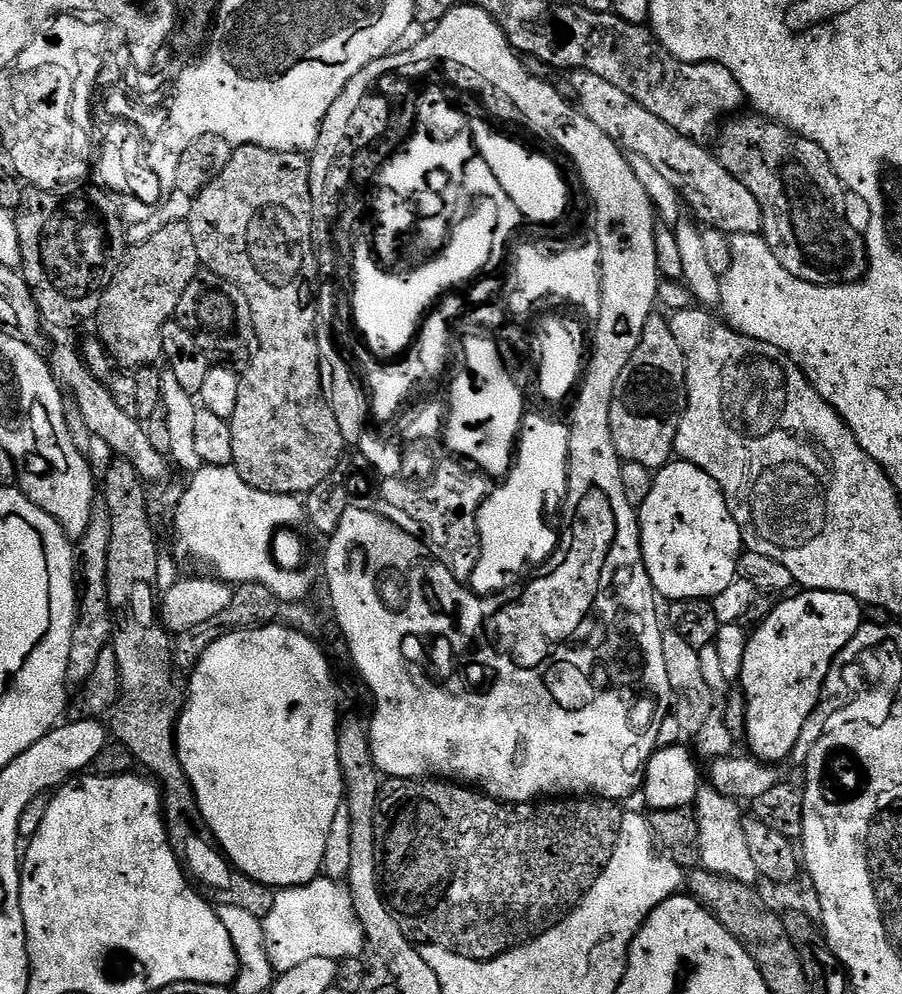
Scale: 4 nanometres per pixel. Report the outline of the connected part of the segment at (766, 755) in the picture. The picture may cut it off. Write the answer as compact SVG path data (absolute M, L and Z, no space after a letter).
M800 590L781 600L784 601L781 604L779 601L749 635L738 681L748 703L746 744L752 747L749 748L751 755L757 760L773 766L779 765L779 760L787 761L791 757L802 728L806 726L806 718L810 718L814 706L818 706L826 674L832 669L836 655L844 649L846 642L850 642L850 638L854 638L862 623L862 605L850 594Z

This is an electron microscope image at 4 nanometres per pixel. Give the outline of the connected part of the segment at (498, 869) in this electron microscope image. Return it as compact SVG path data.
M417 778L414 780L396 780L393 788L387 789L381 799L376 818L376 869L380 871L380 887L384 893L384 904L394 914L394 922L402 926L402 934L417 946L433 944L442 946L459 956L471 960L493 960L507 952L513 952L531 940L559 924L569 912L574 911L582 898L598 882L602 870L618 846L618 834L622 830L624 812L621 805L614 800L599 798L560 798L555 802L529 802L526 804L509 804L493 800L491 796L449 782L444 778Z

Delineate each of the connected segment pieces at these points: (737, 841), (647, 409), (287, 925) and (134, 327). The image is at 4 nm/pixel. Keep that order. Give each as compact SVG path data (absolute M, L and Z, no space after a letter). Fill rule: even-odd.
M711 786L701 787L694 801L694 811L700 831L700 864L703 871L713 872L743 884L755 885L761 879L758 866L750 855L750 845L746 842L745 813L740 813L741 805Z
M654 314L646 322L642 330L642 338L630 358L626 362L626 370L622 370L622 378L618 378L618 386L614 386L614 398L610 402L610 434L614 442L614 450L621 461L638 462L638 466L646 466L659 470L673 459L676 450L678 426L684 417L688 405L688 363L684 357L682 346L678 346L678 338L674 338L671 323L660 314Z
M317 878L308 884L279 889L274 898L274 910L263 917L262 923L266 954L277 973L294 970L298 962L306 962L309 958L330 958L339 962L360 956L366 948L352 895L338 880Z
M174 222L170 226L162 226L162 230L156 231L155 234L150 234L150 238L146 238L146 242L142 242L141 244L133 244L127 249L127 251L125 251L124 259L121 260L120 267L117 268L114 278L110 282L110 286L102 298L100 308L94 317L94 325L96 324L95 335L104 343L109 357L111 357L113 361L117 360L117 362L124 367L121 369L144 370L149 366L156 366L152 364L156 364L158 362L161 363L164 355L164 347L162 346L162 326L166 323L169 323L169 321L175 317L172 315L174 315L176 311L178 311L177 313L181 311L186 290L197 279L196 271L201 271L201 268L202 265L200 259L198 258L198 246L196 243L194 243L194 234L190 234L190 226L187 224L187 222Z

